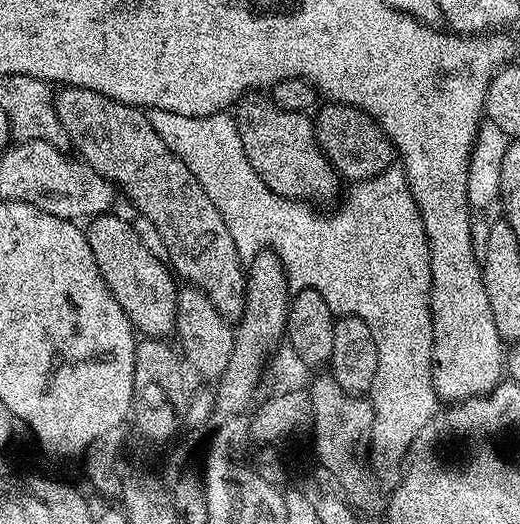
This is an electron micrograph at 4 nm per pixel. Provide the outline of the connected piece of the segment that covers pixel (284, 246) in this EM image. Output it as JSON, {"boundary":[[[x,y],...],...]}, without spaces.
{"boundary":[[[149,111],[148,117],[151,121],[151,129],[155,129],[155,133],[159,133],[159,137],[163,137],[163,145],[167,145],[167,149],[171,149],[171,153],[175,153],[175,157],[179,157],[179,161],[183,161],[183,165],[187,165],[187,169],[191,169],[191,173],[195,173],[195,181],[199,181],[199,185],[203,185],[203,193],[207,193],[207,197],[211,197],[211,205],[215,205],[215,209],[219,209],[219,217],[223,217],[228,231],[231,232],[231,241],[235,241],[235,249],[242,261],[254,259],[260,251],[266,249],[273,251],[279,257],[279,261],[285,270],[285,275],[289,279],[290,288],[294,292],[318,290],[322,294],[323,300],[327,301],[327,305],[333,310],[335,316],[354,315],[362,319],[371,329],[371,337],[375,337],[377,348],[379,349],[379,369],[385,371],[385,373],[377,373],[377,379],[397,379],[397,387],[395,385],[389,385],[389,387],[375,385],[376,402],[378,404],[390,403],[392,406],[379,405],[380,414],[387,415],[387,409],[393,409],[393,411],[401,411],[401,421],[407,421],[408,415],[411,417],[411,421],[407,421],[407,435],[395,437],[393,445],[391,445],[391,455],[404,460],[408,456],[409,446],[417,441],[420,431],[432,421],[433,414],[436,413],[437,406],[439,406],[437,390],[433,384],[433,322],[431,321],[429,239],[425,235],[419,209],[415,205],[413,195],[409,192],[409,182],[405,179],[404,170],[400,166],[394,165],[388,167],[383,173],[376,175],[374,179],[360,180],[356,185],[350,186],[353,188],[350,189],[349,196],[345,199],[345,204],[338,211],[329,211],[326,215],[317,216],[318,208],[316,206],[299,199],[288,199],[279,193],[275,193],[262,181],[259,173],[255,173],[255,169],[251,169],[251,165],[247,161],[247,153],[243,153],[243,141],[239,137],[236,118],[232,114],[218,113],[216,115],[204,115],[203,117],[183,117],[179,113]]]}

